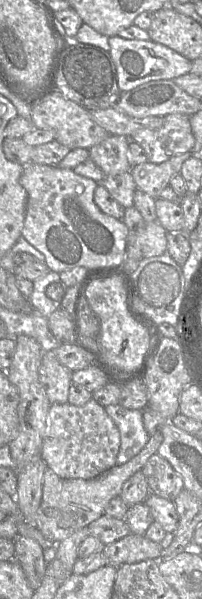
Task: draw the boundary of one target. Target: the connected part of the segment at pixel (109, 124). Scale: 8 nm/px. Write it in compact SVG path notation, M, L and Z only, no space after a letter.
M115 108L90 111L93 120L110 135L129 137L138 129L156 129L163 124L164 116L135 118L118 112Z

